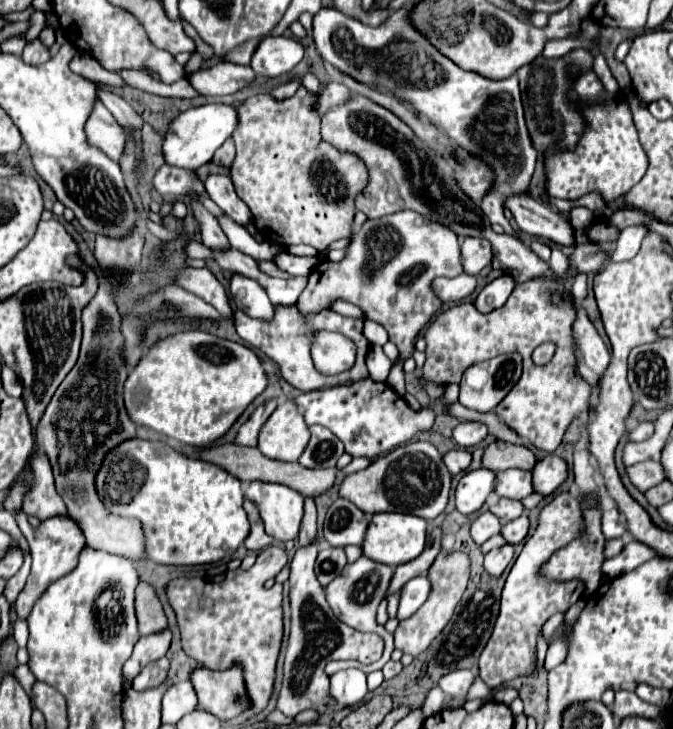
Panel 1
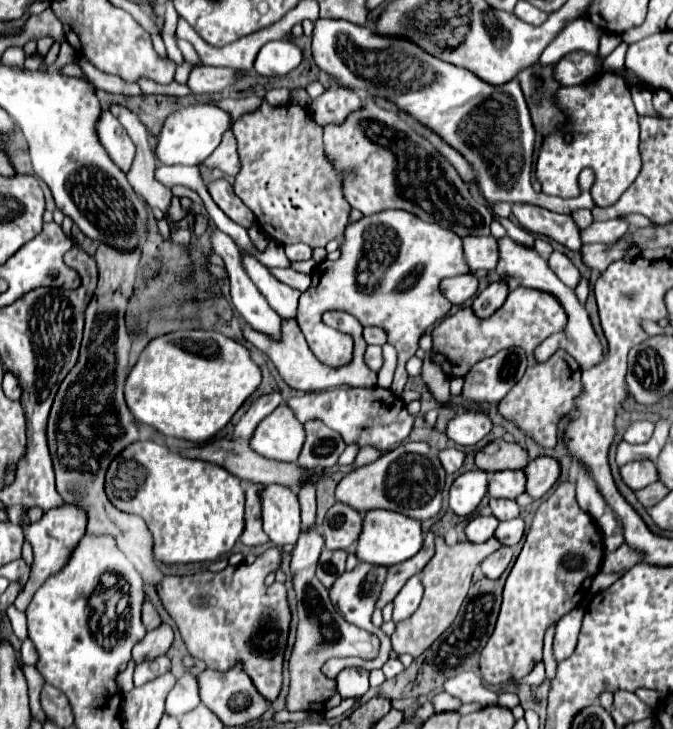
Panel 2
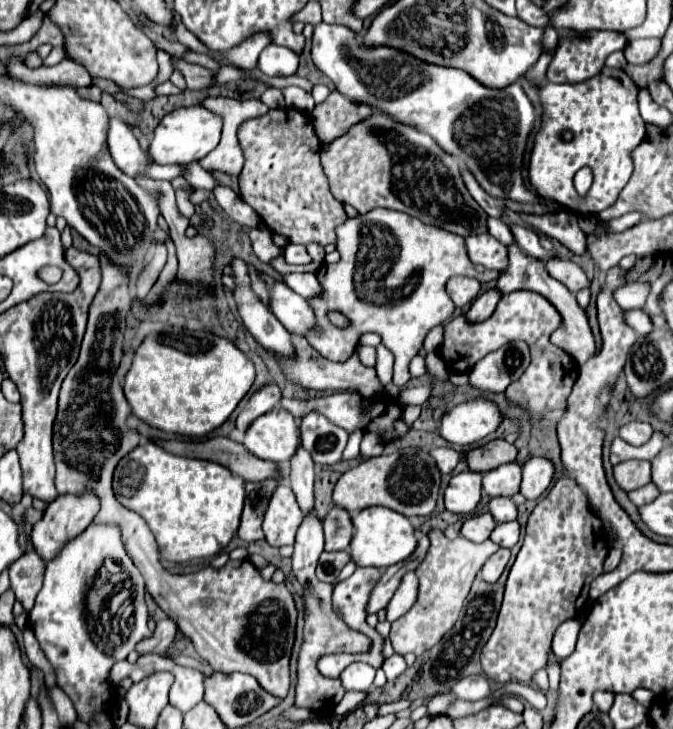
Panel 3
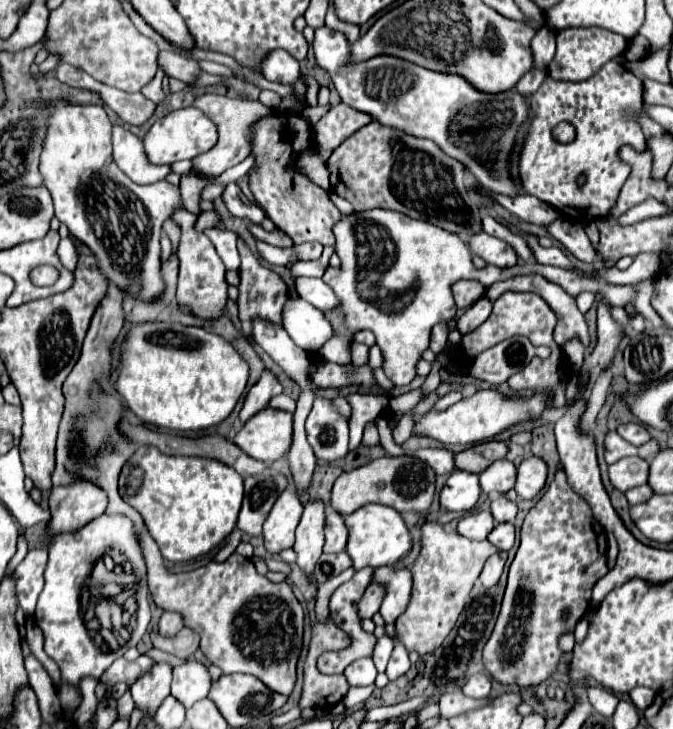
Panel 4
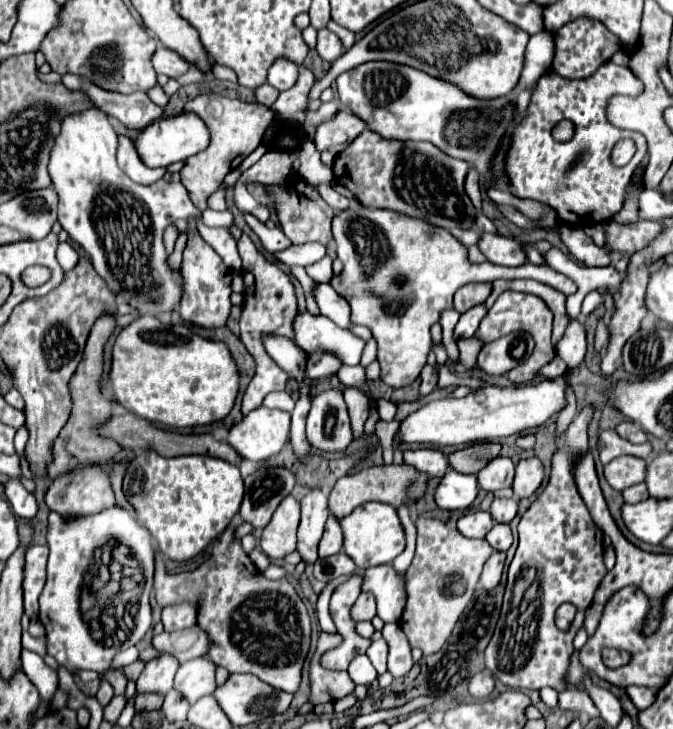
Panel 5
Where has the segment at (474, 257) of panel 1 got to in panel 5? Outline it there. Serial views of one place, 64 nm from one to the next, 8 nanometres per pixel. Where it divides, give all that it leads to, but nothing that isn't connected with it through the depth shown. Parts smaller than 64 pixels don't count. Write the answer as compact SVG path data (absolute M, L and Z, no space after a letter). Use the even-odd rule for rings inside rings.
M482 234L478 240L480 252L488 262L500 266L520 266L526 262L526 254L518 240L500 236L500 234Z

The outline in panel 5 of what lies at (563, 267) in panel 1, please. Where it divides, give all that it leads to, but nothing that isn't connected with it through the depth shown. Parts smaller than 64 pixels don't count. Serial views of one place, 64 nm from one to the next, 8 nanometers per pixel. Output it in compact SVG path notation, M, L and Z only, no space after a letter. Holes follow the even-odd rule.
M350 206L332 220L332 234L344 268L340 274L332 276L330 286L350 304L352 324L372 328L374 340L378 342L382 380L392 388L408 386L418 378L432 350L430 328L440 320L444 310L454 308L452 296L460 286L468 282L494 282L498 278L534 278L566 296L578 290L574 280L546 264L536 266L526 262L518 268L494 266L490 262L472 264L466 246L448 230L436 228L424 220L400 216L398 212Z

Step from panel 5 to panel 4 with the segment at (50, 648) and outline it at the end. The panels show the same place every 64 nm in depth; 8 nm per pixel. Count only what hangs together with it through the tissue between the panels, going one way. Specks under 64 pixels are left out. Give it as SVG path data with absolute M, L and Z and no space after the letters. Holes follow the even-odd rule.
M98 516L96 520L88 522L84 528L80 528L78 532L72 534L60 534L52 540L50 544L50 558L48 558L48 566L46 566L46 574L44 574L44 590L38 596L38 604L36 604L36 626L42 630L44 634L44 652L60 666L62 672L62 684L70 684L74 688L80 686L82 678L92 676L96 680L100 680L100 676L106 672L106 668L120 656L124 656L124 652L130 646L136 646L142 636L148 630L150 624L150 608L148 608L148 586L146 586L146 568L144 568L144 560L140 556L140 548L136 544L136 534L132 528L132 522L126 516ZM118 550L120 554L124 554L132 566L132 572L138 580L138 610L136 610L136 628L130 636L130 640L120 646L118 650L112 650L108 644L98 644L86 628L86 622L82 618L82 606L80 606L80 594L82 588L92 572L92 568L96 566L98 558L110 554Z

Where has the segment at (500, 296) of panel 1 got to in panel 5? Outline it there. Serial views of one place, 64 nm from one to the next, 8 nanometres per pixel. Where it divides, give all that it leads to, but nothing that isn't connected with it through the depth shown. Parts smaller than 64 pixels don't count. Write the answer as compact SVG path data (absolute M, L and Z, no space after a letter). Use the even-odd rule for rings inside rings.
M478 304L474 308L470 308L468 312L464 312L454 328L454 338L472 338L474 332L478 330L478 324L482 322L482 318L486 316L486 306Z

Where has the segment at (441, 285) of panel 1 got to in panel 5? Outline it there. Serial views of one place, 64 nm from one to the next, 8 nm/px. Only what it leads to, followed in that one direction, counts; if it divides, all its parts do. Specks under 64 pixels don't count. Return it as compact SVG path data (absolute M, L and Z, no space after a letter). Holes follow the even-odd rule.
M466 284L454 294L454 308L456 312L466 312L476 304L486 302L488 292L492 290L492 284Z

